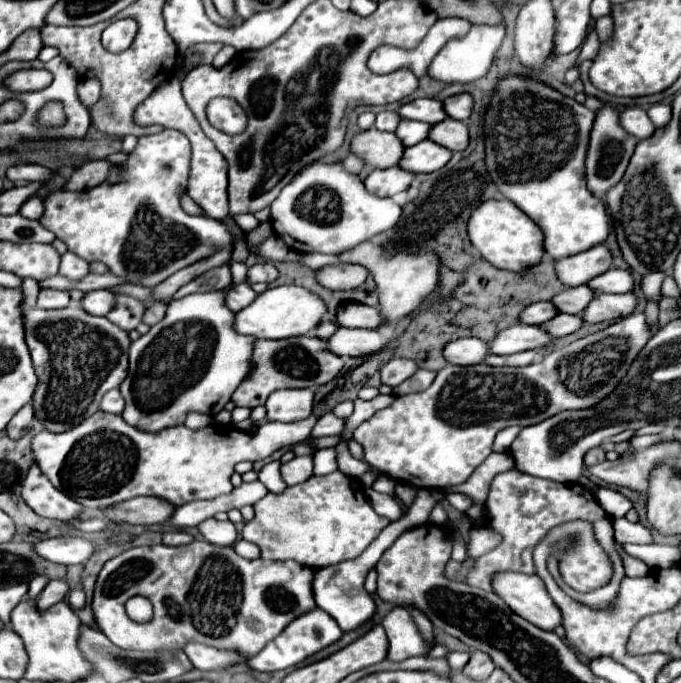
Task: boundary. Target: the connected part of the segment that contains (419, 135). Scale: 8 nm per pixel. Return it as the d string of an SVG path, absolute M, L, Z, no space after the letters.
M401 121L395 129L395 135L397 139L405 145L405 147L411 147L423 139L427 139L427 133L429 133L429 123L421 123L421 121Z

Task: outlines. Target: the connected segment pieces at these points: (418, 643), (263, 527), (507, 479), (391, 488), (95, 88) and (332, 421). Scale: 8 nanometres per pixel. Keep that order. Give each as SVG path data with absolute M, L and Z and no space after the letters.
M395 607L381 621L381 625L389 639L387 659L391 661L402 661L411 656L425 655L431 649L431 643L421 639L413 619L403 607Z
M341 471L287 487L285 493L267 493L255 505L255 517L245 523L241 537L261 549L261 559L267 561L297 561L311 569L329 567L361 555L369 543L389 525L387 517L373 511L363 495L361 483L349 479Z
M517 469L499 473L489 489L487 501L485 501L485 511L489 513L485 517L485 527L499 533L503 539L501 543L489 551L487 555L479 557L475 561L475 565L469 569L465 583L471 587L479 587L483 591L491 591L493 589L493 575L501 573L501 571L515 571L515 573L535 573L533 567L533 547L537 545L537 541L555 525L561 525L565 521L571 519L587 519L593 521L595 525L595 537L601 537L601 545L603 549L611 555L613 559L613 579L621 581L625 577L625 567L623 567L623 557L619 555L619 551L615 549L615 529L613 529L613 519L601 509L601 505L597 503L595 497L591 497L591 493L583 491L579 485L567 485L567 483L555 483L555 481L547 481L547 479L537 479L531 475L525 475Z
M381 475L377 481L375 481L375 491L379 491L379 493L389 493L389 495L393 495L395 493L395 485L397 485L397 481L393 481L393 479L389 479L389 477L385 477L385 475Z
M85 79L79 83L77 87L77 93L79 93L79 99L85 107L93 105L99 101L99 95L101 95L101 85L97 83L97 79Z
M325 413L319 417L317 425L311 431L311 437L321 437L321 435L339 435L343 427L343 419L337 419L333 413Z

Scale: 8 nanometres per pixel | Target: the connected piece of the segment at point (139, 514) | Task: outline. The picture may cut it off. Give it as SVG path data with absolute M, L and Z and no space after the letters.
M133 497L125 503L117 503L105 511L105 519L123 521L131 525L155 525L165 523L175 513L175 505L159 497Z

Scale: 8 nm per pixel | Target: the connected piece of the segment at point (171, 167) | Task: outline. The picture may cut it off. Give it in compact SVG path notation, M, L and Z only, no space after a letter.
M163 129L157 135L139 137L135 149L127 155L127 161L113 165L101 185L75 193L55 191L47 195L43 201L45 211L39 217L39 223L53 231L57 239L67 243L71 253L77 253L85 261L103 261L115 275L129 279L129 283L155 287L175 271L215 253L221 247L233 245L233 237L223 223L209 217L193 217L183 211L181 197L187 193L189 163L191 145L179 131Z

